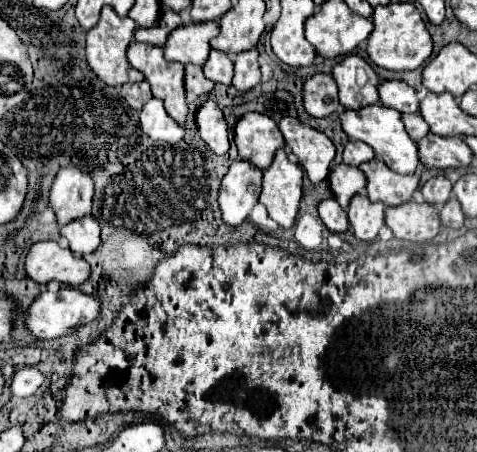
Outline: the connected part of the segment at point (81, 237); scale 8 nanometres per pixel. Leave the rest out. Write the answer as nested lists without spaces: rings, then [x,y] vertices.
[[[91,214],[65,224],[61,228],[61,234],[69,240],[69,248],[75,254],[89,254],[101,244],[99,222]]]

